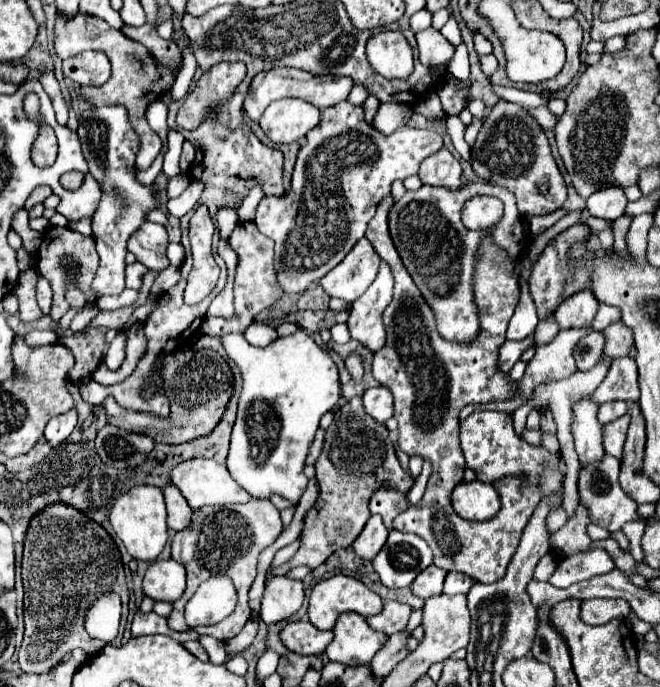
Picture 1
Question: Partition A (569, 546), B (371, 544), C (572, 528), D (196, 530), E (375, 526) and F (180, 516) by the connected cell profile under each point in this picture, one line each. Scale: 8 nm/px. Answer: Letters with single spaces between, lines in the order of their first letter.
A C
B E
D
F

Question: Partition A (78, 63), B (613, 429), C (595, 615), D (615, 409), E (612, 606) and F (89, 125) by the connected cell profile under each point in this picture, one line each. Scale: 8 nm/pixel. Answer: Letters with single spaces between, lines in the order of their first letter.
A
B
C E
D
F

